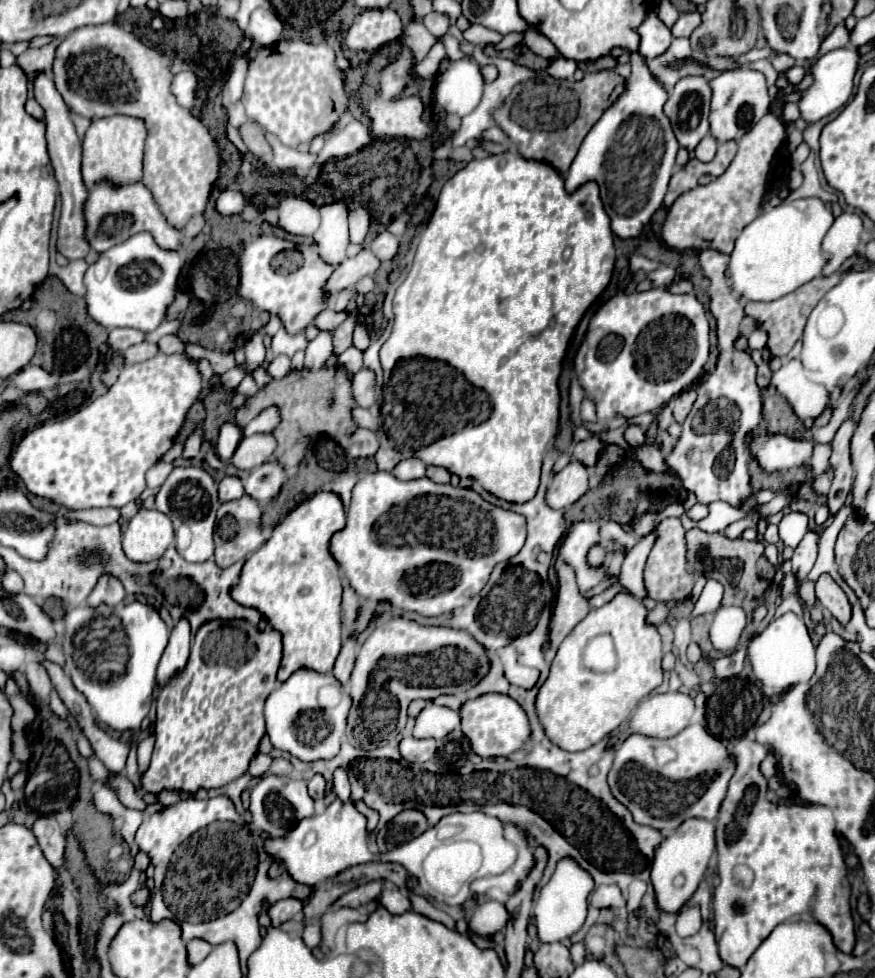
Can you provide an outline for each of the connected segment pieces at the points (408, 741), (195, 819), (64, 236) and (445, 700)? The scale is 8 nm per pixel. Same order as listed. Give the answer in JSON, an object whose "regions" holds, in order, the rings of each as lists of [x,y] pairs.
{"regions":[[[[406,735],[400,741],[400,755],[406,761],[428,761],[436,753],[436,741],[434,739],[416,739],[412,735]]],[[[214,797],[214,799],[206,799],[206,801],[186,799],[186,801],[176,803],[176,807],[168,807],[166,811],[154,813],[152,817],[142,821],[142,825],[136,833],[136,843],[138,843],[140,851],[146,853],[150,857],[152,865],[154,865],[153,880],[154,885],[156,885],[156,897],[152,901],[152,913],[150,913],[150,919],[154,923],[162,923],[164,919],[172,919],[172,913],[168,911],[168,907],[164,907],[164,898],[161,891],[164,875],[166,875],[166,869],[168,869],[168,859],[172,857],[172,851],[176,851],[176,847],[180,843],[184,843],[184,839],[188,839],[188,835],[196,833],[200,827],[206,827],[208,823],[214,823],[214,821],[234,821],[234,823],[240,821],[240,815],[236,813],[230,799],[226,799],[226,797]]],[[[38,71],[32,79],[34,85],[34,97],[44,109],[44,123],[46,123],[46,141],[48,141],[48,153],[54,167],[54,175],[60,187],[62,195],[62,215],[60,215],[60,227],[58,227],[58,251],[68,259],[84,259],[90,253],[88,239],[84,239],[84,199],[88,199],[88,191],[82,183],[80,173],[80,155],[82,155],[82,141],[76,135],[74,123],[70,119],[70,109],[64,103],[62,95],[56,91],[52,75],[48,71]]],[[[442,695],[442,697],[438,697],[434,703],[436,703],[436,705],[450,707],[450,709],[454,709],[454,711],[460,711],[460,707],[462,707],[464,701],[462,701],[460,697],[456,697],[456,695]]]]}

